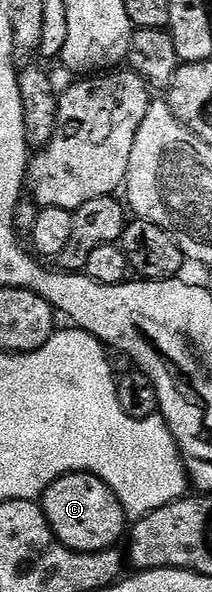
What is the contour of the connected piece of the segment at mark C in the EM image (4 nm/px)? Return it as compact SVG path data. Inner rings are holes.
M67 474L58 479L45 492L42 499L44 515L50 528L63 546L69 546L80 554L93 554L99 550L110 550L116 541L126 534L126 515L118 496L98 476L89 474Z

